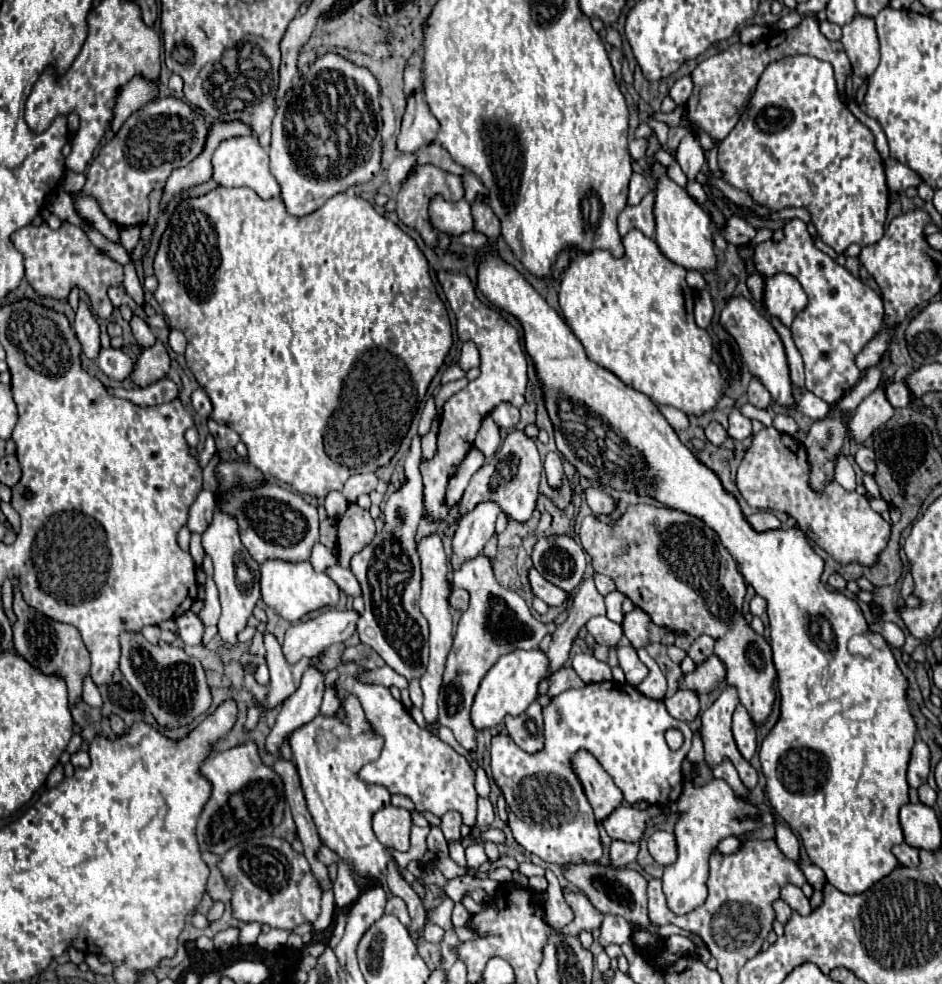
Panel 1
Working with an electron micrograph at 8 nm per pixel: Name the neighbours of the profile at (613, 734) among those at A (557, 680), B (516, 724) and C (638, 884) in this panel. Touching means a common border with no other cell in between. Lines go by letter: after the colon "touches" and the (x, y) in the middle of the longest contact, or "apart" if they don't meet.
A: touches (567, 689)
B: touches (543, 733)
C: touches (579, 863)

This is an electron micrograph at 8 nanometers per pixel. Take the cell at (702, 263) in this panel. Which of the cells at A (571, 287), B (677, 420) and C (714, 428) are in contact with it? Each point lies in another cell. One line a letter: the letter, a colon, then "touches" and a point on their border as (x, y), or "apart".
A: touches (667, 256)
B: apart
C: apart

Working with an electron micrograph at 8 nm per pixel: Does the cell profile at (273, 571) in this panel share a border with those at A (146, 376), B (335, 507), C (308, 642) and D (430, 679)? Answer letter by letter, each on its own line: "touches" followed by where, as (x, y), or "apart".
A: apart
B: apart
C: touches (311, 614)
D: apart

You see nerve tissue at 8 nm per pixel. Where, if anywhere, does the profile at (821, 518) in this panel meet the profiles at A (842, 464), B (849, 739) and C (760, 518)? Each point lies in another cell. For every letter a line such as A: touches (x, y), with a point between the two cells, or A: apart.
A: touches (843, 487)
B: touches (805, 533)
C: touches (763, 510)

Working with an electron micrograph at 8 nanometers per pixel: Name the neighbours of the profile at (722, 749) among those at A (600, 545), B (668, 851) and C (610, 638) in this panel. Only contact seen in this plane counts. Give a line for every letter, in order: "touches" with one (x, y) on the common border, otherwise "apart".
A: touches (736, 691)
B: apart
C: apart

